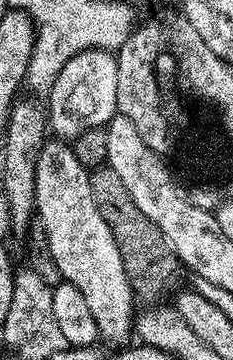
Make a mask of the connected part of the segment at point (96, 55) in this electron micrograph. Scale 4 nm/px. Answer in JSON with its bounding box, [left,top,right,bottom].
[48,49,118,141]

